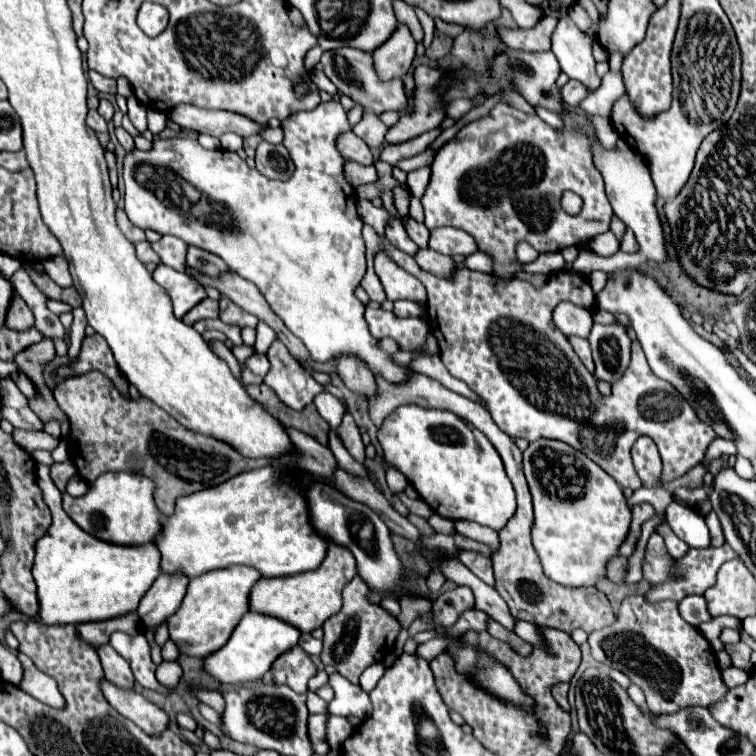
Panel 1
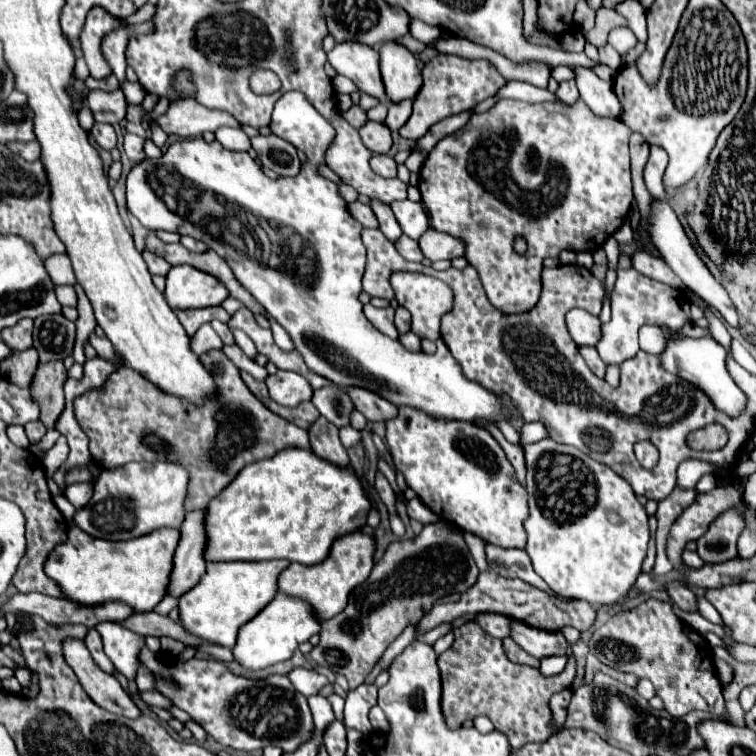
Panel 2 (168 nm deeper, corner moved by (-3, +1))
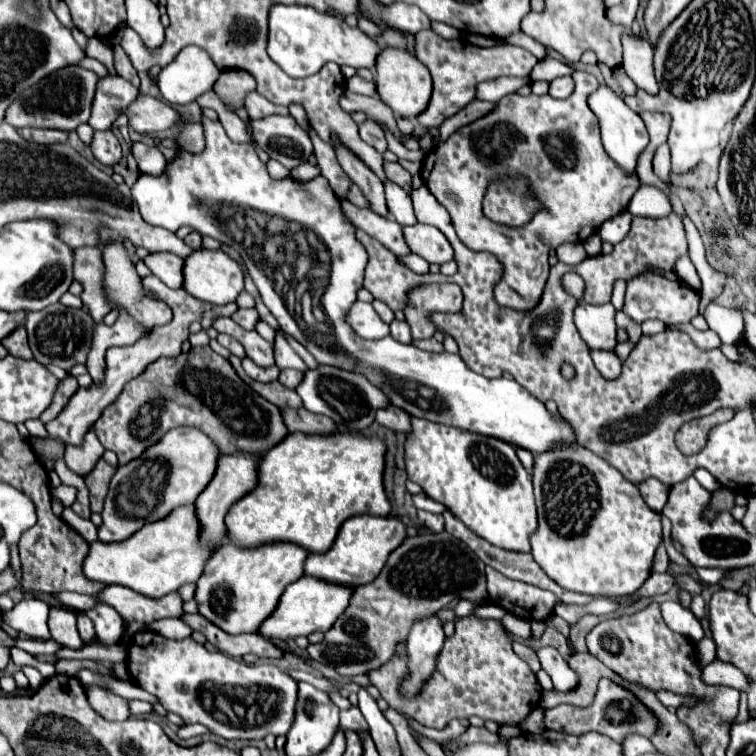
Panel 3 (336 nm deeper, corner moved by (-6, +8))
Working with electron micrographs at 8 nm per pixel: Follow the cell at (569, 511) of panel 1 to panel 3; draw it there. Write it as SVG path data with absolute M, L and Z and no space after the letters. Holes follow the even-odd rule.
M564 446L564 448L556 448L556 452L544 452L544 456L534 456L534 496L536 496L536 506L538 506L538 532L532 534L532 556L538 562L538 566L562 588L578 592L578 594L586 594L586 596L628 596L634 594L650 576L652 570L652 560L654 560L654 552L662 542L662 520L660 514L650 510L646 506L646 502L642 500L638 486L628 482L622 472L618 472L616 468L612 468L608 462L604 462L600 456L592 454L590 450L582 448L582 446Z

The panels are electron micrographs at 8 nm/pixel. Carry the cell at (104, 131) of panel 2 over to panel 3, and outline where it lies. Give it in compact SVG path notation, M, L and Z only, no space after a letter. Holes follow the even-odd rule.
M110 130L104 132L94 132L94 140L92 140L92 154L98 162L102 162L104 166L114 166L120 162L122 158L122 150L120 150L120 142L116 140L116 136Z

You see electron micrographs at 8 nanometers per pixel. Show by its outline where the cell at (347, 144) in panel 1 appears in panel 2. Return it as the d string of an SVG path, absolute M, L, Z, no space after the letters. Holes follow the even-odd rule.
M373 155L371 157L371 169L381 177L397 177L397 165L387 155Z

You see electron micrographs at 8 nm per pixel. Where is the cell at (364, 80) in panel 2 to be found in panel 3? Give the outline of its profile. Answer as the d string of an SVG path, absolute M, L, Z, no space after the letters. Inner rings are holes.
M274 4L268 10L268 56L292 78L306 78L326 62L374 68L378 44L358 26L348 26L336 12L318 12L308 4Z

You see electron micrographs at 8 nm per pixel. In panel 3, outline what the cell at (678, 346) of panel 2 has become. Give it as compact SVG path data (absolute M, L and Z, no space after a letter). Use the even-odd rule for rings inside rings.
M690 328L690 336L692 336L694 344L696 344L698 348L702 348L702 350L712 350L712 348L718 348L718 346L722 344L720 338L718 338L718 334L712 332L712 330L698 332L696 328Z

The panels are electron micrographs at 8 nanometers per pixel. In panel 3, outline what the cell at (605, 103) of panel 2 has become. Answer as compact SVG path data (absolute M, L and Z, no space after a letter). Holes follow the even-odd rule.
M600 86L590 98L588 104L592 108L592 112L598 116L600 120L600 128L602 128L602 144L606 154L614 160L614 164L624 172L624 174L634 174L636 172L636 162L640 158L640 154L644 152L644 148L648 146L648 132L646 126L642 122L642 118L624 102L620 100L608 86Z

